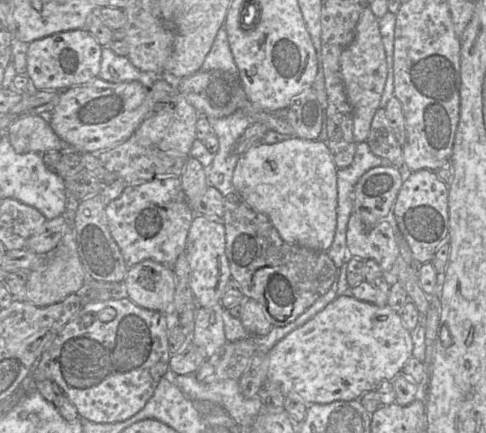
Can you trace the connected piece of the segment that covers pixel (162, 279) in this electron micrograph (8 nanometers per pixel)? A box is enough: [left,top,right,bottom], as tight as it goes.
[123,259,175,314]

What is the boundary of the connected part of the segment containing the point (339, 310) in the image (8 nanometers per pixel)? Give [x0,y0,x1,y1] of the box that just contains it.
[267,294,413,405]

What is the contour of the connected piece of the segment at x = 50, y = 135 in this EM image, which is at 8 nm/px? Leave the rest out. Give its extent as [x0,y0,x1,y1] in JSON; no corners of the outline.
[7,115,77,153]

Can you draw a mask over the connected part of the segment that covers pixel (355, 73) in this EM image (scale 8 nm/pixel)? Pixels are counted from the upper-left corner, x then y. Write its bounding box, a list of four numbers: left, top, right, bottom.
[340,7,387,143]

